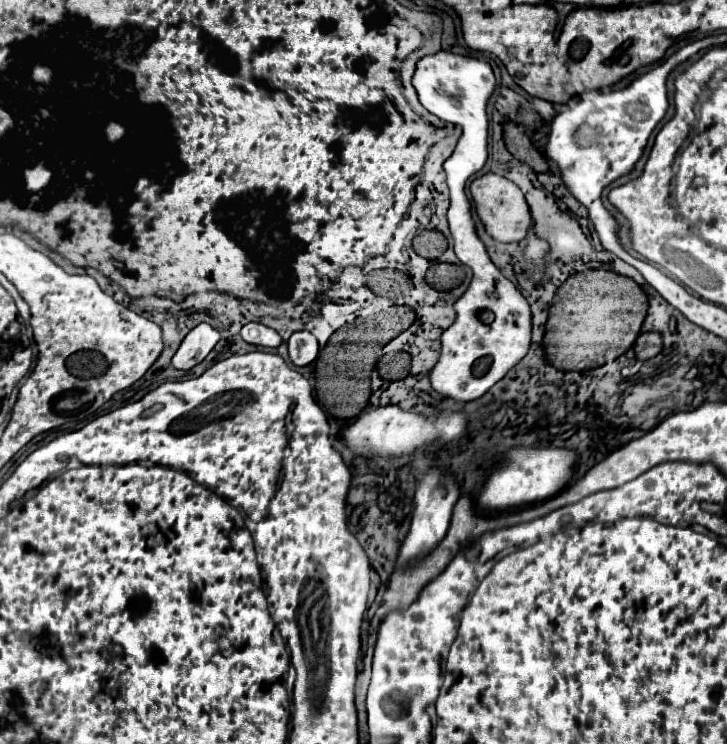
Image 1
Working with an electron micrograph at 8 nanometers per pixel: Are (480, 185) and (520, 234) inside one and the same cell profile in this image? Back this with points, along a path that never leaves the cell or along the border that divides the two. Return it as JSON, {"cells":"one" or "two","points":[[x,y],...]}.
{"cells":"one","points":[[498,213]]}

